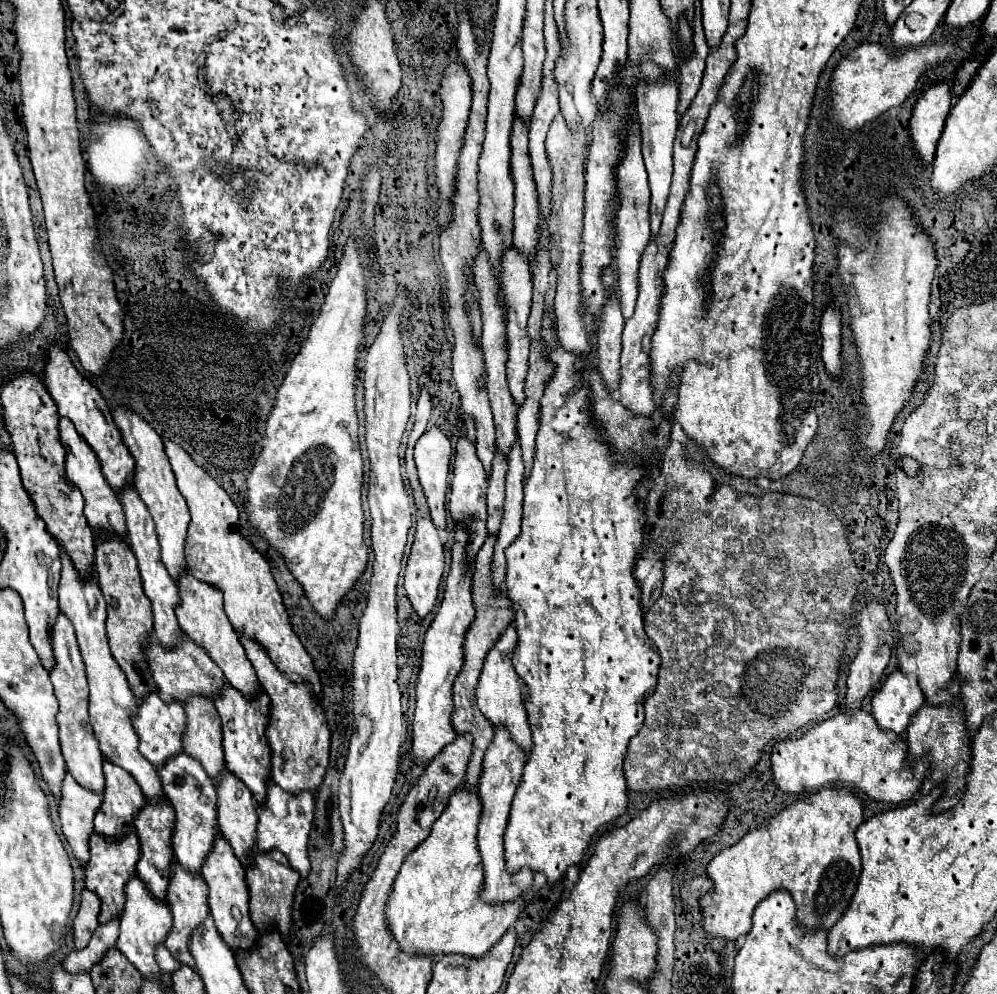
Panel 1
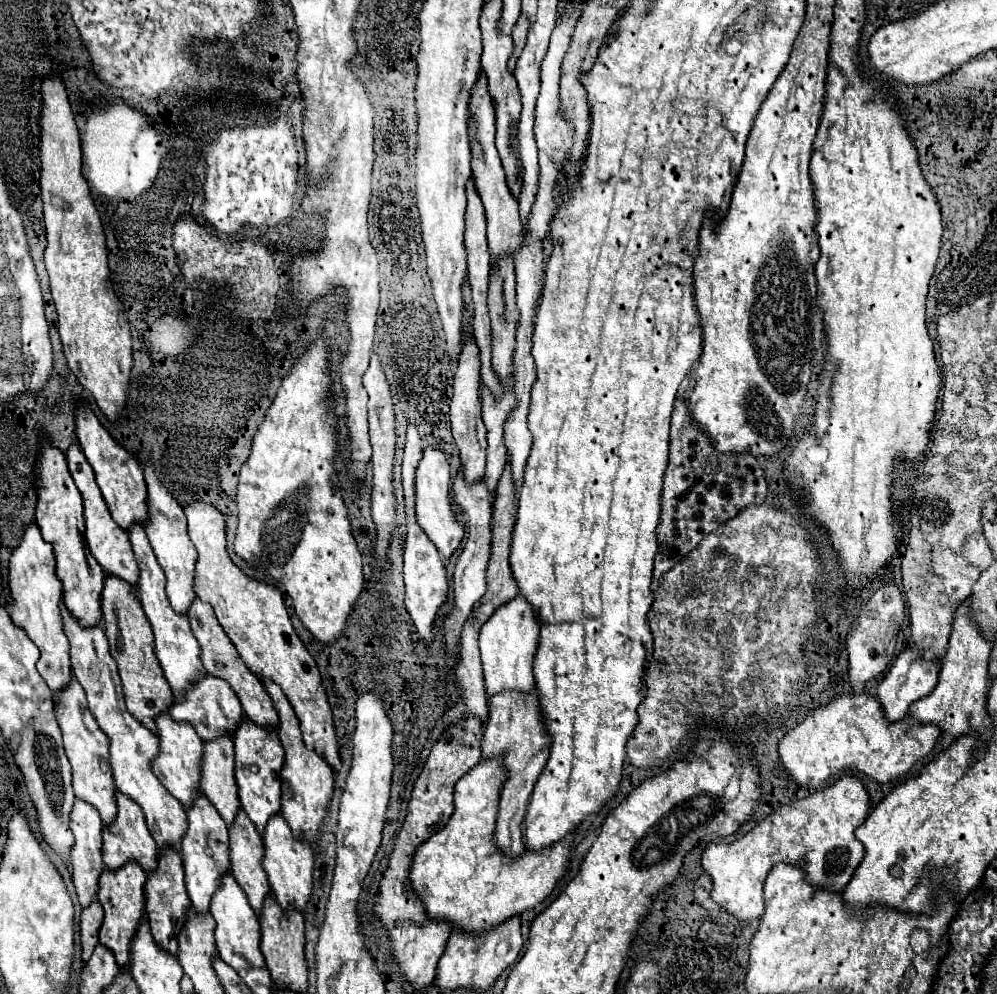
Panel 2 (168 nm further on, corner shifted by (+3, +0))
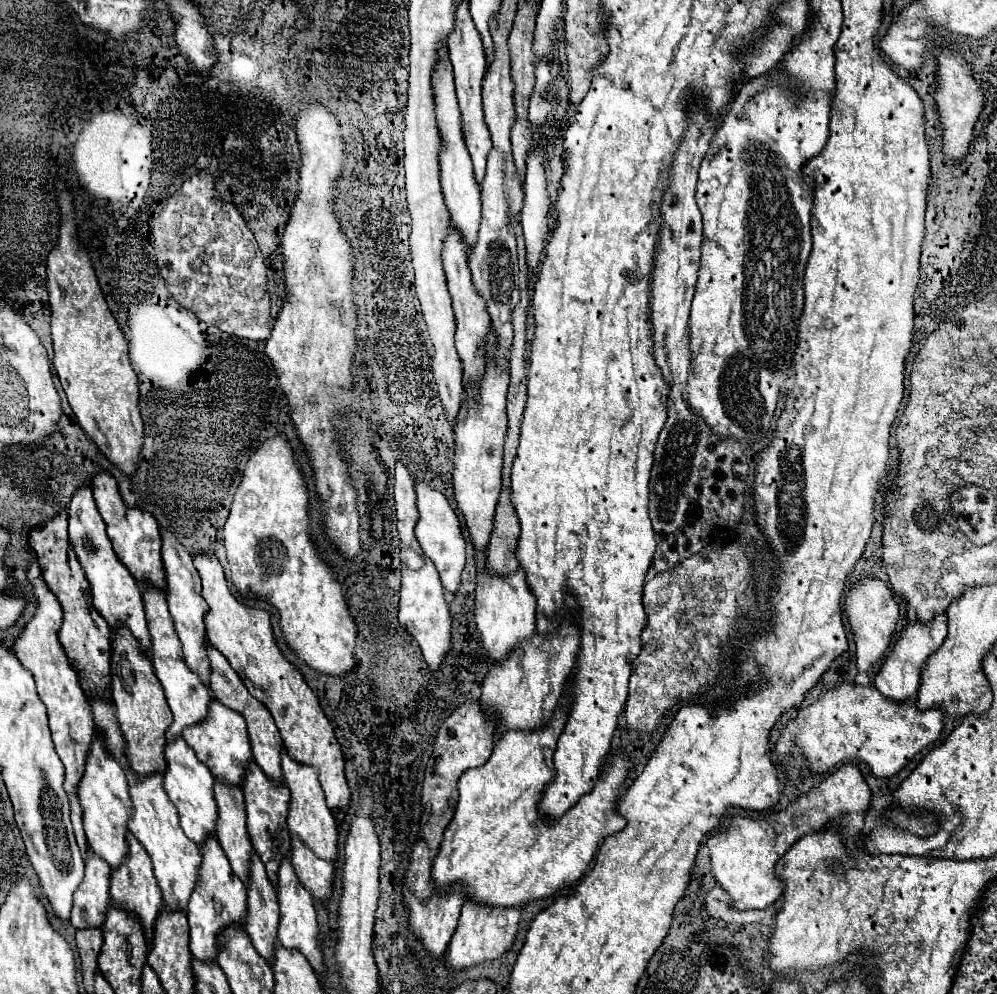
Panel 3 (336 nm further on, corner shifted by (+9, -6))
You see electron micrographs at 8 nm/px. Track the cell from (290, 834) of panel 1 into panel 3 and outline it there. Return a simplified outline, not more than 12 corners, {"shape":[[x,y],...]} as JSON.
{"shape":[[289,858],[277,872],[279,942],[321,972],[313,896]]}

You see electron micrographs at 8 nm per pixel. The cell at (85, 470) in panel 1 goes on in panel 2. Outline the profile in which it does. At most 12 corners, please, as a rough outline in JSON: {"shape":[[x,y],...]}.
{"shape":[[73,444],[85,542],[105,574],[139,584],[131,542],[109,514],[93,468]]}

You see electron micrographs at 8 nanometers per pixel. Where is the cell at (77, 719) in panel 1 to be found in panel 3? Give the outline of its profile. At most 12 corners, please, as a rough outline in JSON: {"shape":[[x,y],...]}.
{"shape":[[99,736],[77,784],[89,848],[127,856],[127,778]]}

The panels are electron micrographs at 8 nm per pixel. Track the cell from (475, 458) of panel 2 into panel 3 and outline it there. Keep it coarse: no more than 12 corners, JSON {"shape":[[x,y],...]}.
{"shape":[[447,234],[443,266],[453,300],[465,392],[485,374],[491,320],[463,244]]}

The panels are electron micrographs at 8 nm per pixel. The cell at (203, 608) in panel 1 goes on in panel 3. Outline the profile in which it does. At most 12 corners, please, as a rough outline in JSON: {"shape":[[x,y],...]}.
{"shape":[[209,640],[209,688],[245,718],[255,762],[281,782],[281,740],[271,712],[247,692]]}

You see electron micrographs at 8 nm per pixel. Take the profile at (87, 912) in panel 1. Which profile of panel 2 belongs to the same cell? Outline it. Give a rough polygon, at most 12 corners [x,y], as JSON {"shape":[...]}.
{"shape":[[95,900],[81,912],[81,958],[99,944],[103,908]]}

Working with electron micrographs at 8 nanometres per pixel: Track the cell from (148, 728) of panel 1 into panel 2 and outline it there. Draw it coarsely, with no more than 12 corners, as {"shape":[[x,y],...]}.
{"shape":[[155,718],[153,774],[189,810],[199,792],[203,740],[191,724]]}

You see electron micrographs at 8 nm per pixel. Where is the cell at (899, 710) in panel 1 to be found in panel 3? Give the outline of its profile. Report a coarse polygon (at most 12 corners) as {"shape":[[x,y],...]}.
{"shape":[[947,616],[907,626],[875,688],[915,700],[927,658],[947,636]]}

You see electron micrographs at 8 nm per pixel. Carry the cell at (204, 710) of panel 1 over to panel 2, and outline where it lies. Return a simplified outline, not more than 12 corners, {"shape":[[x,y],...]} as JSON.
{"shape":[[205,742],[201,790],[233,826],[241,808],[233,742]]}

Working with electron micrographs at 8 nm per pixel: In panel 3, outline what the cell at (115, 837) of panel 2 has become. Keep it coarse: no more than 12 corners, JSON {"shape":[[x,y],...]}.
{"shape":[[127,832],[111,900],[135,912],[151,942],[163,896],[151,858]]}

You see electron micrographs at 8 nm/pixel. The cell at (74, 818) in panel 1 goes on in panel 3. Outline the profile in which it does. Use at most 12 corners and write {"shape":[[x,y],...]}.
{"shape":[[85,854],[85,878],[73,894],[71,924],[101,926],[111,866]]}

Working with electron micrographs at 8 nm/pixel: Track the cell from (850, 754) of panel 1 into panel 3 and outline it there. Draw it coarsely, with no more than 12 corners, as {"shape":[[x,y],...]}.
{"shape":[[842,684],[783,728],[811,774],[849,760],[895,776],[943,712]]}

